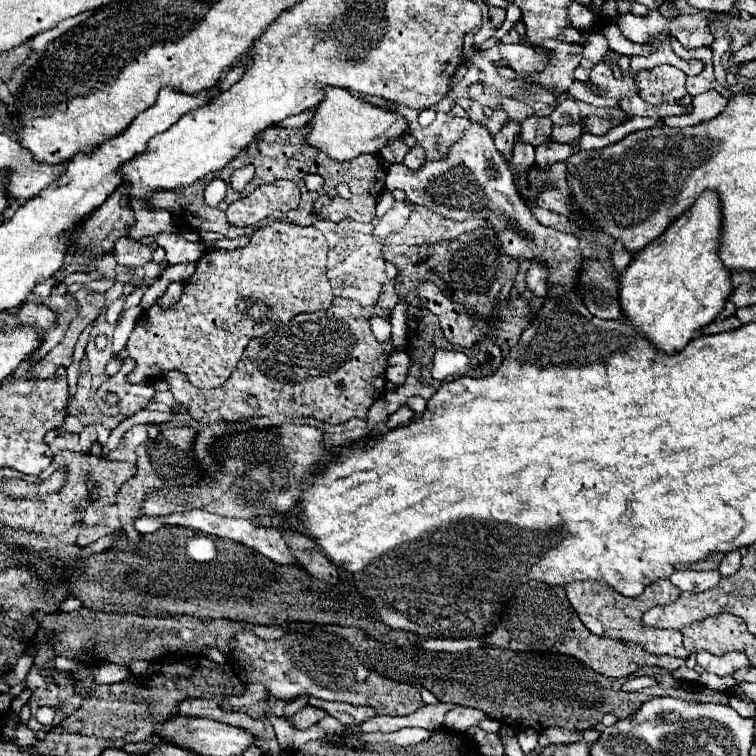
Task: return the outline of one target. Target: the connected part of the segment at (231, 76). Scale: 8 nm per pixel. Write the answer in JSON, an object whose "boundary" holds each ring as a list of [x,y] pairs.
{"boundary":[[[238,65],[238,67],[234,67],[232,71],[228,71],[226,73],[226,77],[218,83],[218,89],[226,89],[226,87],[230,87],[230,85],[234,85],[238,79],[242,77],[242,67]]]}

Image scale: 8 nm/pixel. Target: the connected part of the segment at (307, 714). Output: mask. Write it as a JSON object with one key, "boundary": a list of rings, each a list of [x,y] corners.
{"boundary":[[[306,705],[304,709],[300,709],[292,719],[294,719],[294,725],[298,729],[308,729],[310,725],[314,725],[316,721],[324,719],[326,717],[326,711],[318,709],[318,707],[312,707],[312,705]]]}

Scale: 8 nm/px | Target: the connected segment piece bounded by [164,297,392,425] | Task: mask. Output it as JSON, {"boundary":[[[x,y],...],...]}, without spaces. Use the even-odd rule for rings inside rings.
{"boundary":[[[336,297],[332,307],[326,311],[300,313],[290,323],[282,327],[274,327],[274,331],[268,331],[262,339],[252,339],[250,345],[244,349],[244,355],[236,365],[236,369],[232,371],[230,379],[224,385],[210,391],[196,389],[180,371],[168,371],[164,379],[176,397],[174,409],[178,405],[188,405],[188,413],[200,423],[214,423],[220,419],[238,421],[246,417],[260,417],[260,415],[274,415],[274,413],[308,415],[332,425],[344,423],[352,417],[366,419],[366,413],[372,407],[372,403],[384,395],[386,367],[388,367],[388,357],[392,353],[392,347],[388,343],[386,345],[378,343],[370,331],[368,319],[374,313],[388,319],[388,315],[378,305],[362,307],[360,303],[354,303],[354,299],[344,299],[344,297]],[[248,395],[258,397],[260,403],[258,411],[246,405]]]}

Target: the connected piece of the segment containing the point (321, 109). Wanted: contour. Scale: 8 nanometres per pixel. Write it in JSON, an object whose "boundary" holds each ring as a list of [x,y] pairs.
{"boundary":[[[338,87],[324,89],[324,99],[312,109],[312,119],[308,121],[306,129],[310,129],[310,133],[306,135],[306,143],[310,147],[324,151],[330,159],[336,161],[354,159],[362,153],[374,155],[390,139],[398,139],[404,133],[408,133],[406,121],[396,111],[386,111],[370,103],[364,103],[352,97],[346,89],[338,89]]]}

